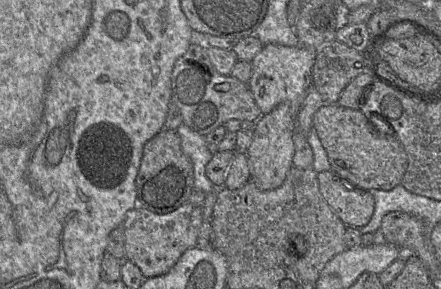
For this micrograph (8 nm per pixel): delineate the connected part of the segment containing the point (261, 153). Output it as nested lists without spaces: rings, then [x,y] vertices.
[[[281,103],[271,112],[261,115],[255,122],[254,136],[246,153],[250,163],[251,181],[261,190],[280,187],[293,167],[295,153],[294,132],[296,109],[290,103]]]

